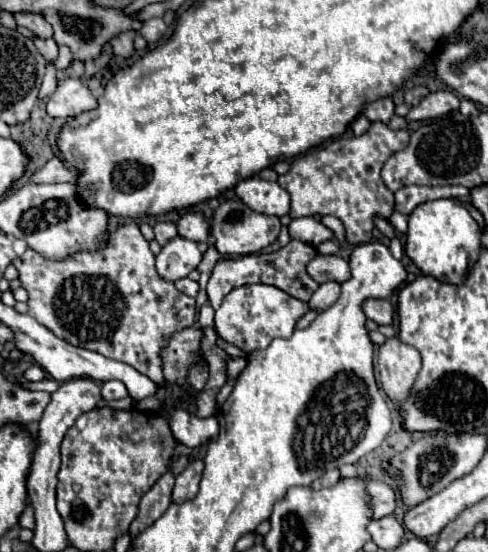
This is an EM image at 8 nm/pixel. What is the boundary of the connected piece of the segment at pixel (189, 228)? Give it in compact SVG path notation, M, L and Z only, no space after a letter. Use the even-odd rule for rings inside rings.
M185 214L177 222L177 232L181 238L203 242L209 236L209 224L203 220L201 214Z

